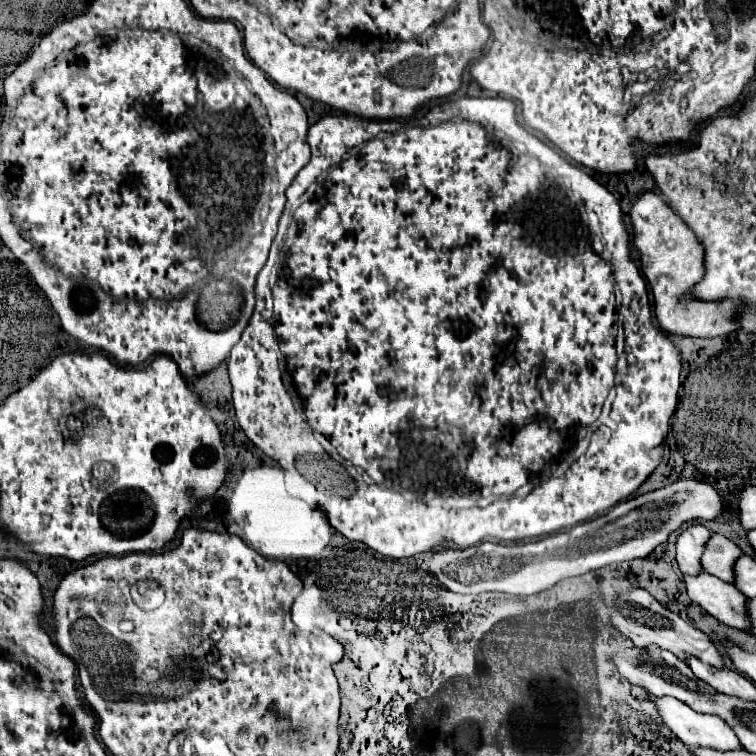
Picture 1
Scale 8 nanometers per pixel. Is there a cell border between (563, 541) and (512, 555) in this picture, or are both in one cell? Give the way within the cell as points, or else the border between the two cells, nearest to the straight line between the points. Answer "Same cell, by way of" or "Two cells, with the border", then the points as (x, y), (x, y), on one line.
Same cell, by way of (535, 559)

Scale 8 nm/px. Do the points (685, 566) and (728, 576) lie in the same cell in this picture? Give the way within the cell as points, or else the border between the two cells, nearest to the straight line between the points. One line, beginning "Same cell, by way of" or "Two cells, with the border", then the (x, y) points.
Two cells, with the border (704, 570), (702, 566), (702, 556), (705, 552), (706, 544), (710, 541), (711, 533)

